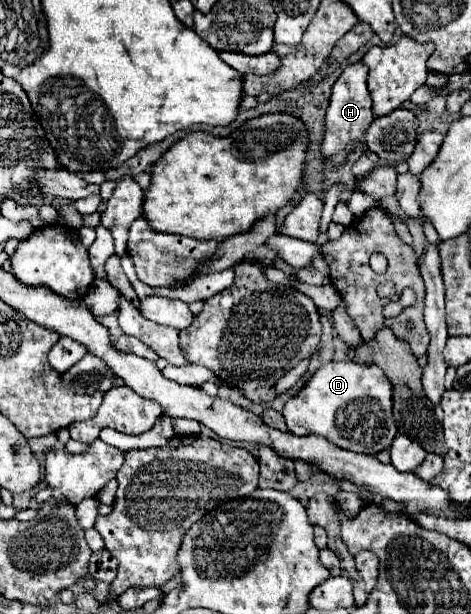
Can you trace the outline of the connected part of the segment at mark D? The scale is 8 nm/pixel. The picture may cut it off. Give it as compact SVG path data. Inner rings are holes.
M354 360L322 364L304 388L284 404L282 416L292 434L318 434L344 450L370 456L386 450L396 436L390 380L380 366Z

